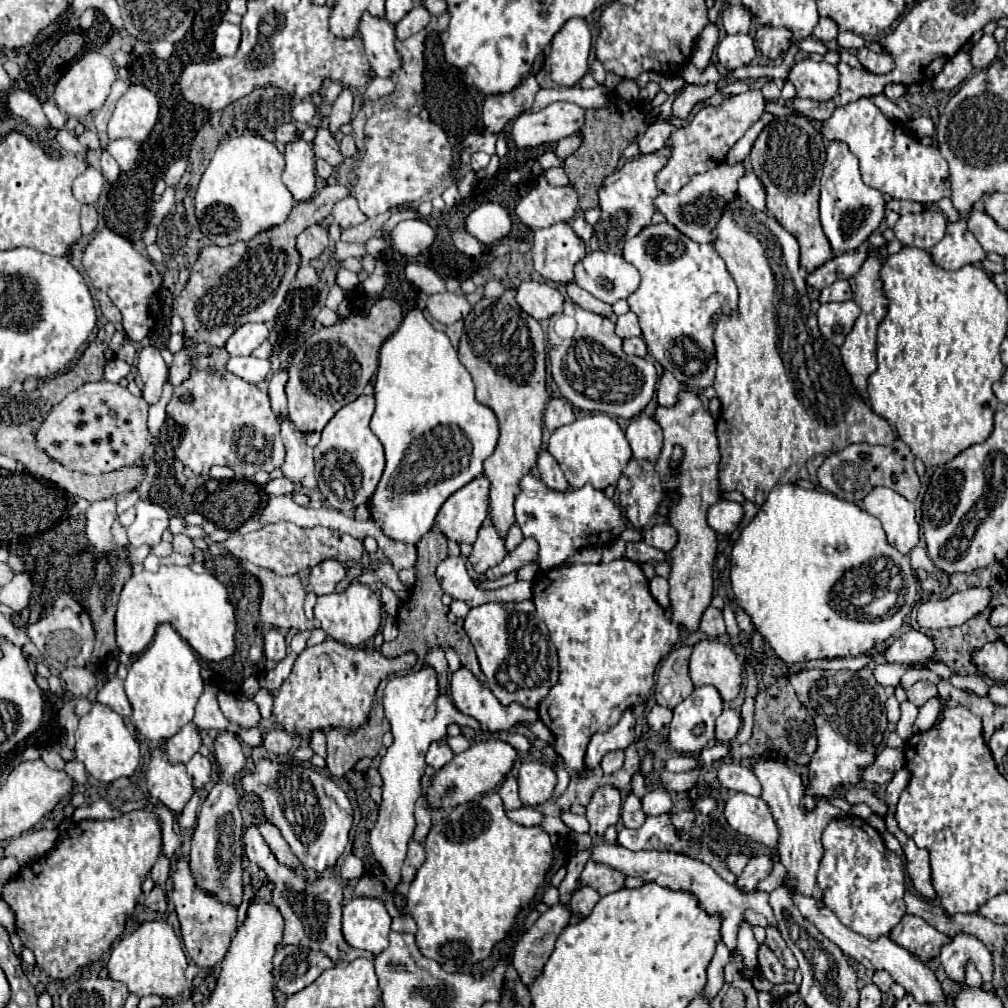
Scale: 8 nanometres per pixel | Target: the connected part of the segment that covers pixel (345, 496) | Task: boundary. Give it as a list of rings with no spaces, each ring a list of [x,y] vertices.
[[[360,395],[356,401],[344,405],[324,427],[320,443],[314,447],[318,491],[338,511],[348,513],[360,503],[368,503],[382,477],[384,447],[370,431],[368,423],[374,413],[374,395]]]

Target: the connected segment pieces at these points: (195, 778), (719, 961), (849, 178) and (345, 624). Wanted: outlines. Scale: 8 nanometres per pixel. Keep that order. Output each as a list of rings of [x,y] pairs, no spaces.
[[[196,753],[190,763],[186,763],[188,767],[188,775],[192,779],[192,787],[194,789],[202,789],[206,783],[210,783],[212,777],[212,763],[208,757],[202,757],[200,753]]]
[[[720,941],[716,945],[716,953],[708,965],[708,983],[704,987],[704,995],[706,1001],[712,1001],[716,997],[716,993],[722,989],[724,985],[724,967],[726,967],[726,959],[730,959],[730,951],[726,949],[726,945]]]
[[[830,141],[826,149],[826,163],[822,175],[822,197],[820,197],[820,219],[824,233],[834,249],[834,253],[854,251],[862,245],[872,231],[876,231],[886,215],[884,193],[868,187],[860,177],[858,159],[850,153],[846,143]]]
[[[352,581],[350,587],[344,593],[330,593],[322,595],[316,601],[314,607],[314,617],[320,623],[320,627],[326,631],[328,637],[342,641],[346,645],[358,647],[374,637],[374,633],[380,629],[382,623],[382,609],[380,609],[380,599],[378,595],[368,587],[358,581]]]

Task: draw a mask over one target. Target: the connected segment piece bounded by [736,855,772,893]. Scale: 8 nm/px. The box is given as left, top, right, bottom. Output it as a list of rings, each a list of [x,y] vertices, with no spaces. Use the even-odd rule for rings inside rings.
[[[756,855],[756,857],[752,857],[748,861],[748,865],[746,865],[746,869],[744,869],[744,873],[742,873],[742,877],[738,879],[736,885],[738,887],[746,887],[748,893],[752,893],[754,891],[754,885],[760,881],[760,877],[762,879],[768,877],[770,869],[772,869],[770,855]]]

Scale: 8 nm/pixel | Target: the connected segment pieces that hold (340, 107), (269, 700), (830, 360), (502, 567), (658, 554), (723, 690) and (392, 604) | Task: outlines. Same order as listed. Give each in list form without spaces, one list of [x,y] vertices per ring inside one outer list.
[[[344,87],[340,97],[336,99],[336,103],[332,105],[332,113],[328,117],[330,119],[328,127],[330,127],[332,135],[336,135],[344,123],[350,123],[350,119],[352,119],[352,101],[354,101],[352,91],[348,87]]]
[[[260,689],[260,691],[258,691],[254,697],[248,697],[248,695],[244,695],[244,693],[242,693],[242,699],[250,699],[250,701],[254,701],[254,703],[258,705],[258,709],[260,709],[262,719],[268,719],[268,717],[270,717],[274,697],[272,697],[272,695],[270,695],[266,689]]]
[[[732,199],[730,203],[726,203],[726,207],[722,209],[722,215],[714,227],[714,249],[716,253],[726,261],[726,267],[732,275],[732,279],[738,285],[738,309],[736,315],[718,315],[716,319],[716,331],[714,331],[714,345],[716,345],[716,359],[718,359],[718,369],[716,369],[716,381],[714,381],[714,389],[716,395],[722,403],[722,411],[718,417],[718,439],[720,439],[720,471],[718,471],[718,481],[720,481],[720,489],[722,491],[740,491],[748,501],[752,501],[756,507],[762,507],[762,503],[766,501],[766,495],[774,489],[774,485],[778,483],[796,483],[798,479],[806,479],[816,483],[816,469],[822,465],[822,461],[832,455],[842,451],[844,447],[852,445],[852,443],[870,443],[870,445],[890,445],[896,439],[896,433],[892,431],[890,423],[886,419],[882,419],[880,415],[876,415],[870,405],[854,391],[852,383],[850,383],[850,375],[846,373],[844,365],[842,365],[842,357],[840,357],[840,349],[836,345],[832,345],[830,341],[826,341],[822,337],[822,333],[818,331],[818,323],[816,323],[816,315],[810,311],[810,299],[806,293],[806,273],[800,269],[800,253],[798,253],[798,241],[794,235],[790,235],[774,217],[770,217],[766,211],[754,211],[746,201]]]
[[[524,537],[522,543],[520,543],[514,551],[510,551],[500,565],[490,567],[490,571],[486,571],[484,577],[486,577],[486,579],[498,579],[498,577],[502,577],[502,575],[506,575],[506,573],[510,573],[510,571],[518,571],[518,569],[522,569],[524,565],[532,563],[532,555],[534,555],[534,561],[536,561],[538,543],[534,543],[532,537]]]
[[[630,543],[628,549],[626,549],[626,557],[628,557],[630,561],[642,565],[642,563],[646,563],[646,561],[664,561],[664,559],[666,559],[666,553],[662,553],[662,551],[658,551],[658,549],[650,549],[650,547],[644,545],[644,543],[636,543],[636,549],[634,549],[634,545]]]
[[[704,639],[694,645],[694,651],[690,655],[690,677],[696,687],[712,685],[718,689],[722,701],[732,701],[740,693],[742,683],[742,663],[738,661],[738,655],[718,639]]]
[[[382,587],[382,605],[384,605],[384,611],[388,615],[396,615],[398,613],[398,607],[400,607],[400,599],[386,587]]]

